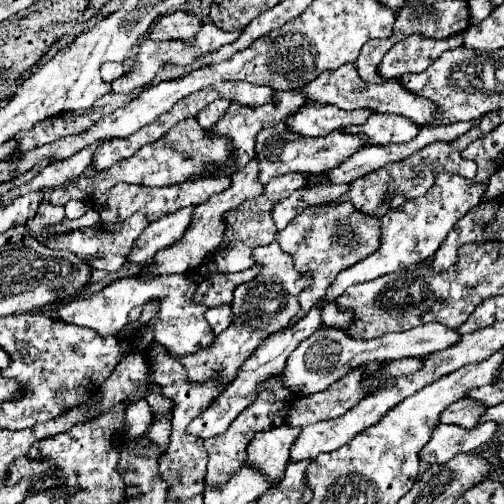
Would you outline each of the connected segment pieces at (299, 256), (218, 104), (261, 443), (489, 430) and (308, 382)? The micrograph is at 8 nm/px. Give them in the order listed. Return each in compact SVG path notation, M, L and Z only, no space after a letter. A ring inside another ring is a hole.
M350 202L342 204L318 204L302 210L282 232L276 234L276 242L280 248L294 258L294 268L300 274L310 274L312 284L300 292L302 312L290 322L294 324L298 318L308 314L308 310L326 296L328 286L334 282L340 270L354 266L358 260L370 256L380 244L380 220L374 216L366 216L356 212Z
M216 100L216 102L212 102L212 104L208 104L202 112L198 112L198 122L200 122L200 126L204 128L204 130L210 130L210 128L214 128L214 124L224 116L224 112L228 110L228 106L230 106L230 100Z
M282 424L270 430L258 432L250 442L248 462L258 464L258 468L262 466L264 472L268 472L270 480L274 480L272 486L276 486L282 480L284 468L290 456L290 446L298 438L298 434L300 434L300 428Z
M484 422L474 428L462 428L454 424L438 424L430 442L422 448L420 458L428 464L442 464L458 452L472 452L486 444L498 430L496 422Z
M436 322L420 324L408 332L387 333L380 338L372 338L372 340L356 340L348 336L344 330L320 328L318 332L314 332L314 336L310 336L310 340L304 340L290 354L286 372L282 372L280 378L292 392L308 396L308 394L330 388L334 380L340 380L342 376L346 376L346 372L360 368L366 362L386 363L404 357L425 357L432 352L458 344L458 338L460 334L456 330L446 328L444 324L436 324Z

